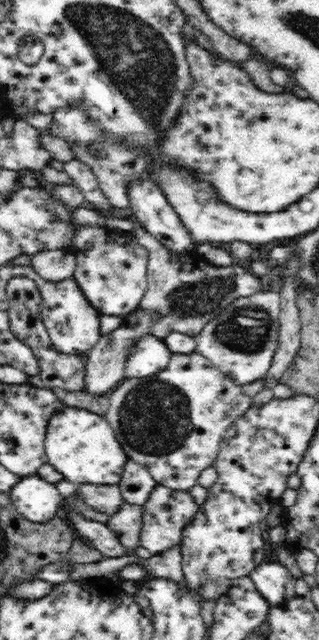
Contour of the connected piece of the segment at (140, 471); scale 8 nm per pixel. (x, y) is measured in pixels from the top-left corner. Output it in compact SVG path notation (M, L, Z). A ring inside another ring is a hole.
M128 458L118 486L124 503L142 506L149 499L149 494L157 486L157 483L145 466Z

